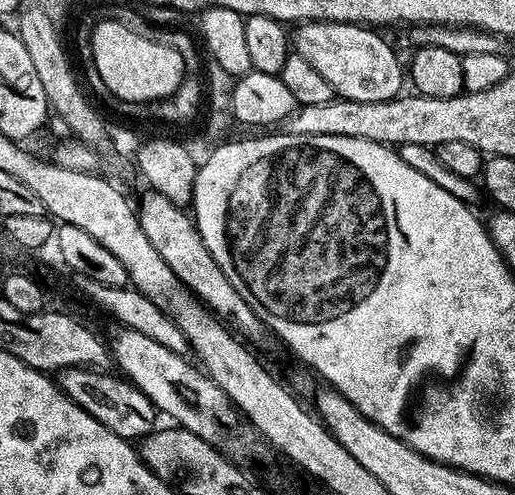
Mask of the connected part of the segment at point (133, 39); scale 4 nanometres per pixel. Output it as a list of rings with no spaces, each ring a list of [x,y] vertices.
[[[102,21],[92,27],[95,68],[121,101],[157,102],[169,98],[187,77],[183,58],[175,48],[149,40],[117,22]]]

